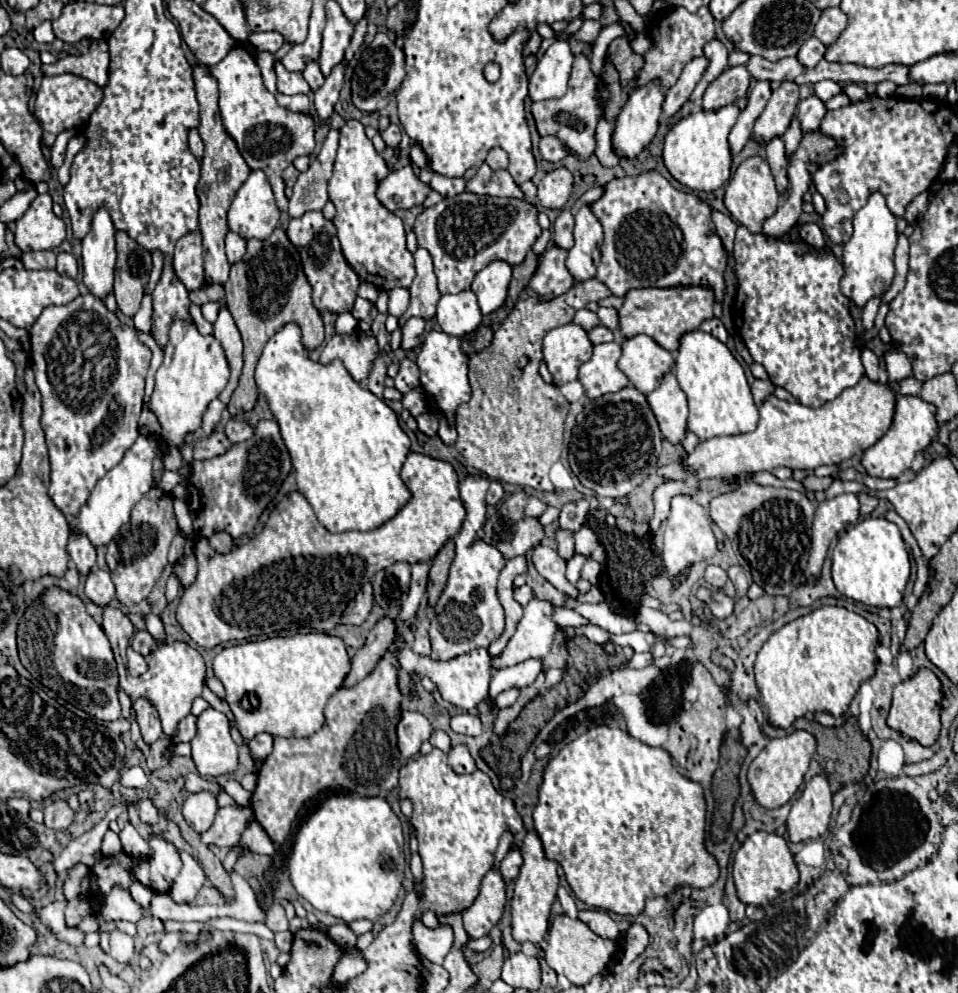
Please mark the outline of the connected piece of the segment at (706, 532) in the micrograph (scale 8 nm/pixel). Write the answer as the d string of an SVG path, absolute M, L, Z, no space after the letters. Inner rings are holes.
M676 495L672 499L672 509L664 529L664 547L662 547L662 567L664 575L678 575L688 565L696 561L704 561L716 555L716 537L710 527L710 519L702 505L692 501L690 495Z

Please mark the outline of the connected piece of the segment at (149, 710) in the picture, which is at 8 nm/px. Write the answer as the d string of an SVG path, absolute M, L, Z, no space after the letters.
M138 699L138 701L134 701L134 711L136 711L136 723L140 727L140 735L142 735L144 743L152 745L162 735L160 719L158 719L154 705L146 699Z

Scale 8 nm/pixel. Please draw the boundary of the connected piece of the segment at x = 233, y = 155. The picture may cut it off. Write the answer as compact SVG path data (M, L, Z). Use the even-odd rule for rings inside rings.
M194 67L194 81L196 81L196 93L198 93L198 103L200 103L200 137L204 141L204 157L200 163L200 183L208 185L208 195L200 195L200 233L202 233L202 243L204 243L204 275L206 283L226 283L228 279L228 269L230 263L224 253L224 237L228 233L228 223L226 223L226 213L228 207L240 189L240 183L248 179L250 167L242 159L242 155L236 149L234 139L224 131L220 113L218 113L218 85L216 79L208 73L204 67Z

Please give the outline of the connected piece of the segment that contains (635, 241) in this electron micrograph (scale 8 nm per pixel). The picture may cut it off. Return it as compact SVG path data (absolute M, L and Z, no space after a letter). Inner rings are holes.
M648 171L636 177L612 179L606 185L604 195L592 203L590 209L604 229L604 243L600 247L602 261L598 265L596 279L600 279L600 283L612 291L612 295L624 297L634 287L708 287L714 291L716 301L722 301L726 289L724 269L728 255L712 223L712 209L702 199L674 189L660 173ZM694 251L700 253L700 259L694 257Z

